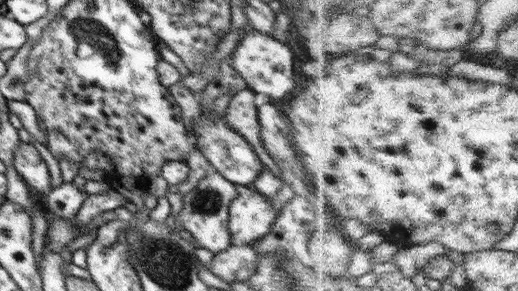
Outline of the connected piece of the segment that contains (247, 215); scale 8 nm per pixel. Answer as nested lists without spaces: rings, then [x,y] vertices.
[[[252,185],[248,188],[249,191],[238,193],[237,197],[230,203],[229,233],[233,237],[233,246],[236,245],[237,241],[252,245],[256,240],[261,239],[271,229],[278,214],[278,211],[273,207],[272,199],[257,193]]]

